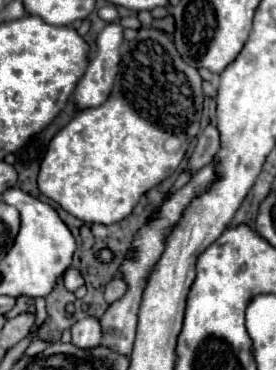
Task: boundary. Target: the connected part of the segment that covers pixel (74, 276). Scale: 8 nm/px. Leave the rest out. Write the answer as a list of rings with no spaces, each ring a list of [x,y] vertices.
[[[68,268],[68,270],[64,272],[62,280],[64,280],[64,288],[66,288],[68,292],[76,292],[76,290],[84,284],[84,278],[82,278],[80,270],[76,270],[76,268]]]

